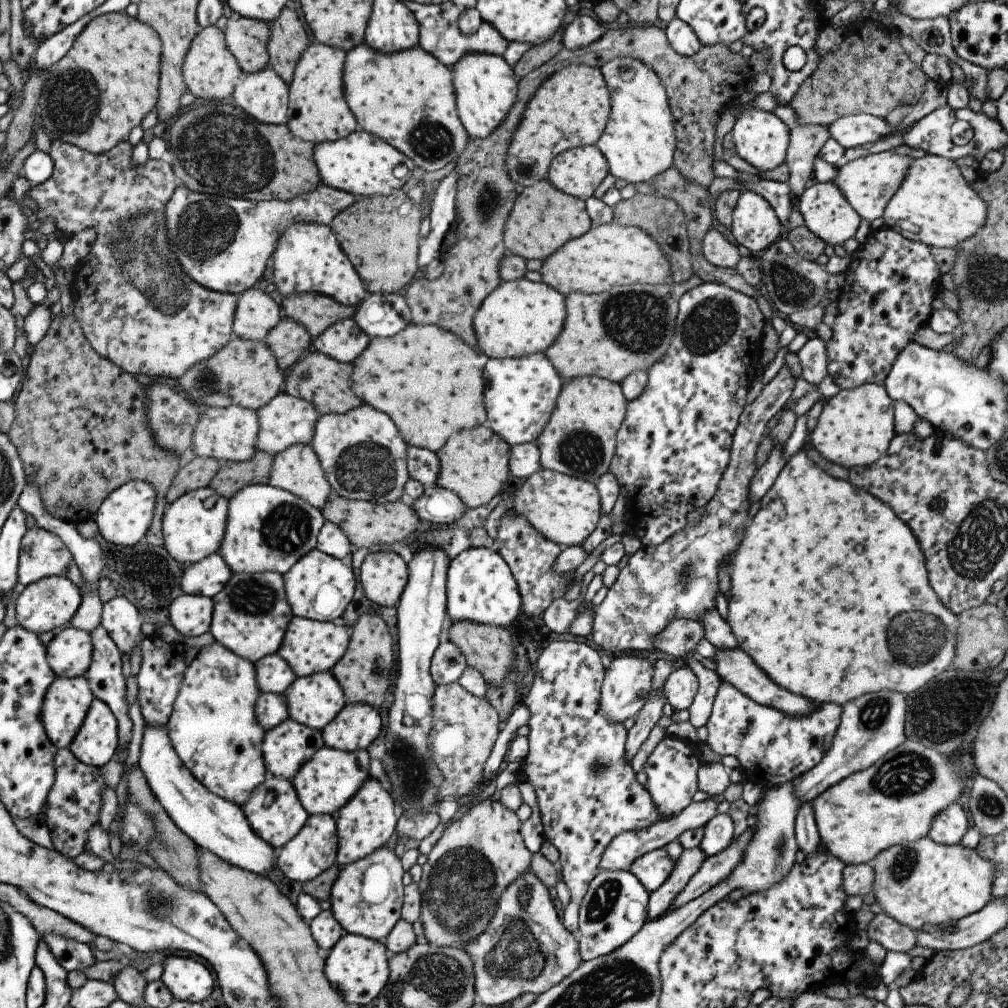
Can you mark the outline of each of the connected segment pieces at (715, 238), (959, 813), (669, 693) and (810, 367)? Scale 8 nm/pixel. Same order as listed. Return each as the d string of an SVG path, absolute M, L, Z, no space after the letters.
M709 228L703 235L701 250L702 255L716 267L733 269L735 263L740 259L737 248L713 228Z
M956 801L940 810L929 825L927 837L934 843L957 845L961 836L968 829L967 814Z
M684 663L676 665L662 686L666 702L673 711L685 710L693 700L698 682L693 671Z
M818 337L809 338L794 355L795 358L798 358L800 378L813 386L817 386L828 374L827 357L825 356L827 348L824 343Z

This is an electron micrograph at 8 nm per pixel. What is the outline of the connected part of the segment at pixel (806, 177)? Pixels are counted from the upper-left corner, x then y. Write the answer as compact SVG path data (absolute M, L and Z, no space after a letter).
M797 125L788 131L788 135L784 158L789 169L786 183L795 201L812 181L812 162L830 134L823 125Z

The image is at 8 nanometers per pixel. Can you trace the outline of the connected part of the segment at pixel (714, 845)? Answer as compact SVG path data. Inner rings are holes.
M715 813L704 825L699 848L707 857L724 851L732 844L734 826L729 813Z

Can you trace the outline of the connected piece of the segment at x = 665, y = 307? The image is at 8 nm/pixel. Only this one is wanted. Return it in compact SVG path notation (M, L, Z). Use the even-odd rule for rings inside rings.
M695 274L689 280L682 283L663 283L654 285L641 285L635 283L632 285L613 285L609 287L607 291L600 293L589 293L585 294L582 292L570 292L564 296L564 307L565 307L565 318L561 327L561 330L557 333L555 340L542 352L547 360L553 365L555 372L561 377L562 381L566 381L572 378L577 378L580 376L598 376L602 379L610 380L611 382L620 384L623 377L626 377L630 372L635 369L641 369L645 371L649 368L650 364L653 364L659 360L664 355L667 347L670 343L670 338L674 332L674 324L676 319L676 314L678 311L678 300L679 297L687 290L700 285L702 280Z

